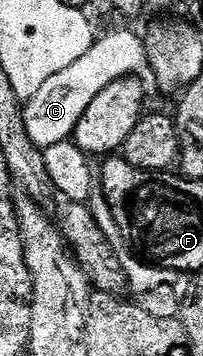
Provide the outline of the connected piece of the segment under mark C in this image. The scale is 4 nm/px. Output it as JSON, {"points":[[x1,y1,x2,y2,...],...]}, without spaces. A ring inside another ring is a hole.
{"points":[[116,29,104,38,93,40,90,51,78,59,78,63,70,63,66,71,58,71,51,79,46,79,38,91,24,105,24,122,30,134,30,143,46,150,54,144,62,143,71,138,72,132,78,127,78,119,86,115,86,107,98,99,98,94,106,91,110,83,123,77,139,74,140,68,146,65,143,40,135,37,128,29]]}

